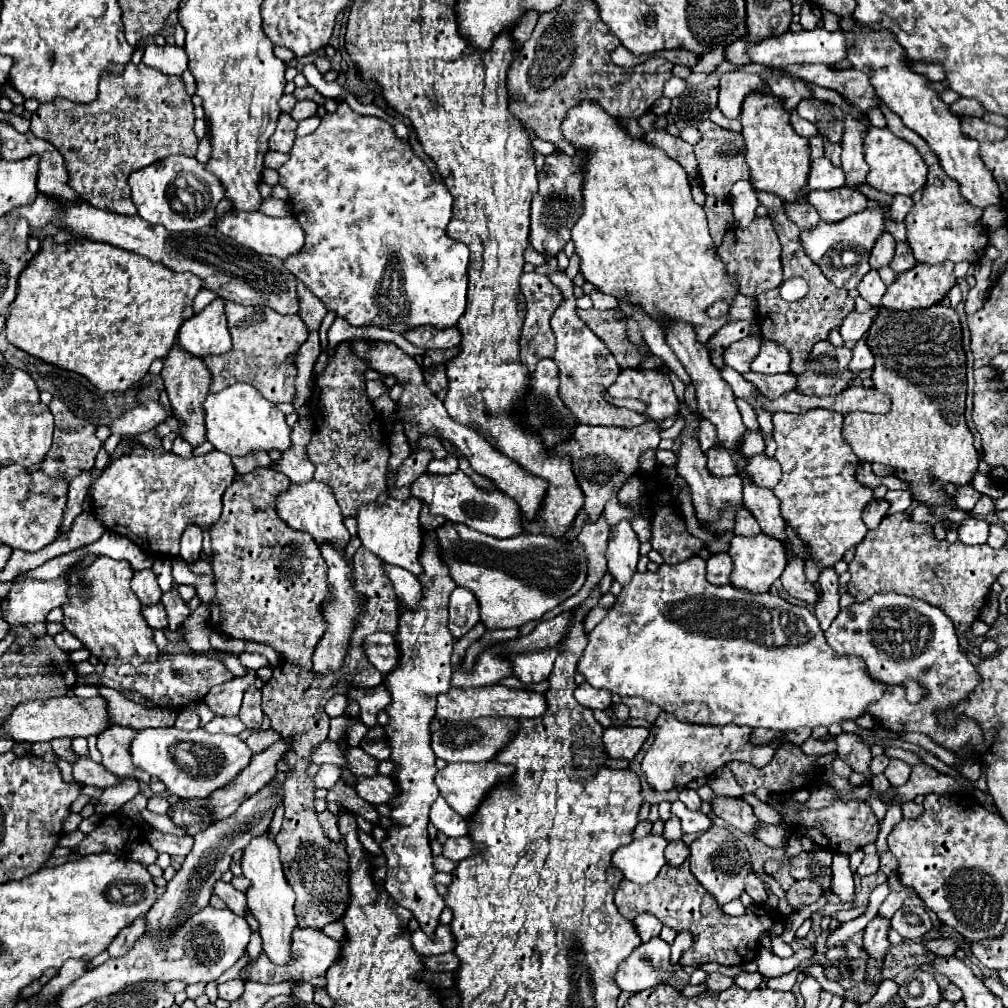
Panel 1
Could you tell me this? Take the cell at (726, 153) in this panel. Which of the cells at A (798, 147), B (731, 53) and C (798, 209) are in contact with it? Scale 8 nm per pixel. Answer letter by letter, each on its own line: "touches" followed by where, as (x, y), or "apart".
A: touches (745, 155)
B: apart
C: apart

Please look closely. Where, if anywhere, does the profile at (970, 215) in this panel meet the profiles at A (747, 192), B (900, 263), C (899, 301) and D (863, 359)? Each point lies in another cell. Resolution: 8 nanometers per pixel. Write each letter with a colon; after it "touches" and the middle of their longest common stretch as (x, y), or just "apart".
A: apart
B: touches (911, 251)
C: touches (937, 263)
D: apart

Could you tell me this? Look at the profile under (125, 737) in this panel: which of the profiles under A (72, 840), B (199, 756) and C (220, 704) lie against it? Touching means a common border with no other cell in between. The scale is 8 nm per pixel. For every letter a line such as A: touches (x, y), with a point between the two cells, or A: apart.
A: apart
B: touches (132, 758)
C: apart

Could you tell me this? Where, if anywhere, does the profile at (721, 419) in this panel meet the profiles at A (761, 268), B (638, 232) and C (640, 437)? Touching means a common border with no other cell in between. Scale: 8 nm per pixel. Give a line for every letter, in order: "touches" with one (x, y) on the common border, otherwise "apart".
A: apart
B: touches (692, 327)
C: apart

